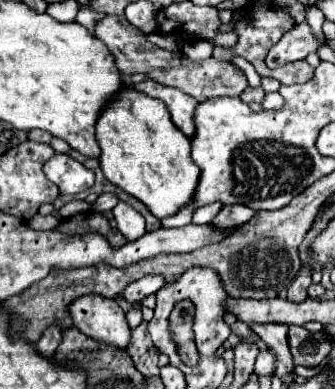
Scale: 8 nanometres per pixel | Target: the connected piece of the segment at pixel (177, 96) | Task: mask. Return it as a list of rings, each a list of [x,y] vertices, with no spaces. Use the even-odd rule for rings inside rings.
[[[143,80],[143,82],[135,84],[135,90],[141,90],[143,94],[161,100],[167,106],[167,110],[169,110],[171,120],[175,122],[175,126],[187,138],[191,138],[191,134],[195,134],[193,116],[195,116],[195,106],[199,104],[199,102],[195,102],[195,98],[191,98],[189,94],[185,94],[185,92],[181,92],[177,88],[161,86],[161,84],[153,82],[153,80]]]

